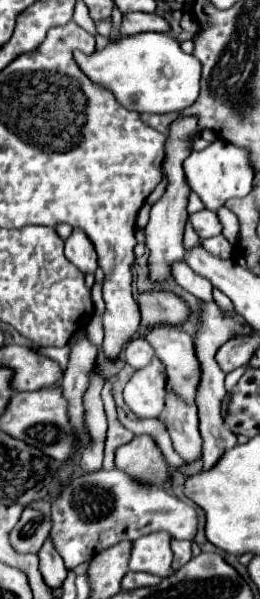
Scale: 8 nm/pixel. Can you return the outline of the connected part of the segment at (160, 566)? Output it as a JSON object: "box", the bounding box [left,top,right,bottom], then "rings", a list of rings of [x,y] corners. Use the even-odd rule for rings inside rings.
{"box":[130,531,172,577],"rings":[[[164,531],[148,533],[136,539],[132,547],[132,557],[130,557],[130,571],[148,571],[160,577],[168,577],[172,571],[170,543],[172,543],[172,535]]]}

